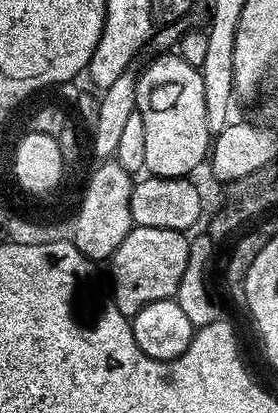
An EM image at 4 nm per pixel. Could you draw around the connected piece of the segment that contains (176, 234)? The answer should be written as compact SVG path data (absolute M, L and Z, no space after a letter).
M135 226L129 236L121 240L121 244L109 259L109 286L117 308L126 318L134 318L137 312L141 312L141 308L145 308L145 304L176 297L178 285L181 284L189 262L188 239L188 235L182 230Z

